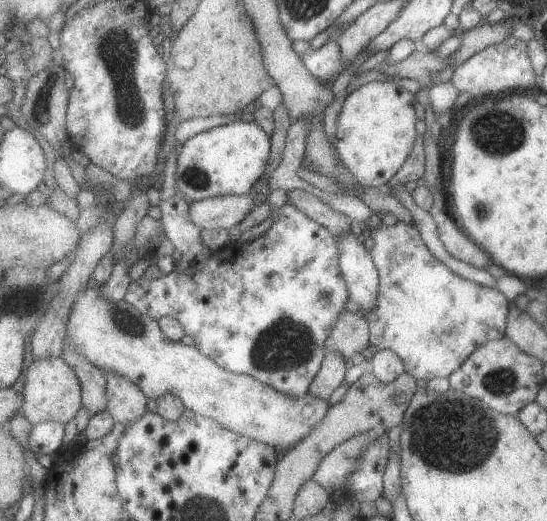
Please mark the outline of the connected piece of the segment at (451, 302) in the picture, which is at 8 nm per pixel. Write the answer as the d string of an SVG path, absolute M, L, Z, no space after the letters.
M399 220L394 225L381 224L370 235L375 240L371 250L378 269L379 289L376 304L365 315L370 329L371 349L390 349L404 363L405 372L417 379L448 378L479 347L506 335L509 300L496 287L487 287L453 273L439 261L419 234L414 223Z

